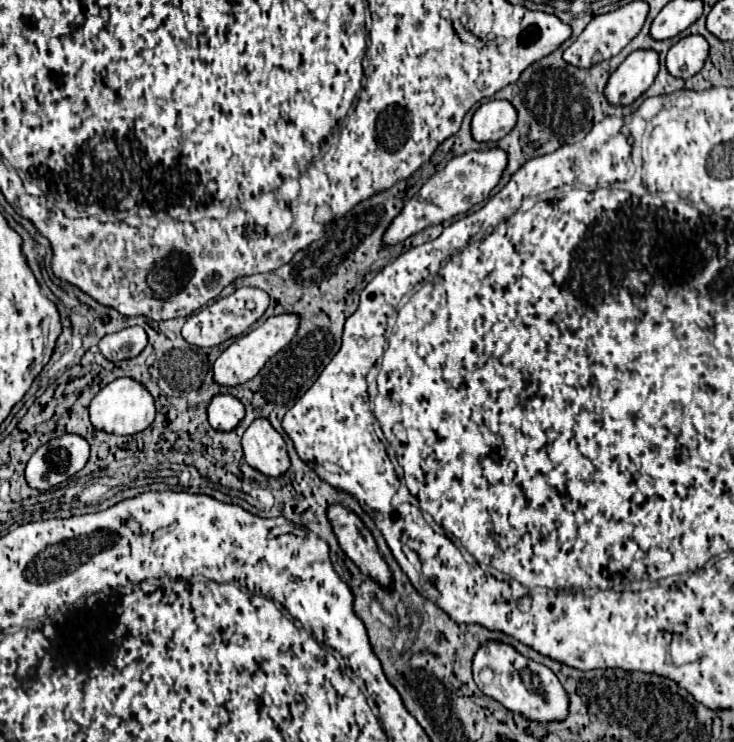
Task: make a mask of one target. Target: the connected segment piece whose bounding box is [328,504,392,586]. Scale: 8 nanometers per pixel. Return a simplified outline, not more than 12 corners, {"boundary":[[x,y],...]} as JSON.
{"boundary":[[342,504],[328,520],[344,554],[390,586],[390,570],[364,522]]}

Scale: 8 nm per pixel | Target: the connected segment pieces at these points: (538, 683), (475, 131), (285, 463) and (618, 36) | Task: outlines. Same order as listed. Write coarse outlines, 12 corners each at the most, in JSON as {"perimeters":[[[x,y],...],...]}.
{"perimeters":[[[488,640],[476,686],[512,712],[550,722],[568,694],[546,666]],[[506,100],[482,104],[472,116],[476,142],[498,142],[516,126]],[[266,418],[242,436],[246,462],[266,476],[288,470],[284,438]],[[646,2],[596,16],[564,50],[590,68],[616,56],[644,26]]]}

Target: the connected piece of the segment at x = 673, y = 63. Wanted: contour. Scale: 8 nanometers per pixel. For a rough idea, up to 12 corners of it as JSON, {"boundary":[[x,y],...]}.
{"boundary":[[692,34],[666,56],[672,76],[686,80],[702,70],[708,42]]}

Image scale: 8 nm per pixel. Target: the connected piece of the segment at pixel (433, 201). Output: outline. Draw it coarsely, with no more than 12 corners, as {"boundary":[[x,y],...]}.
{"boundary":[[500,148],[466,152],[430,176],[384,230],[396,246],[470,212],[504,172]]}

